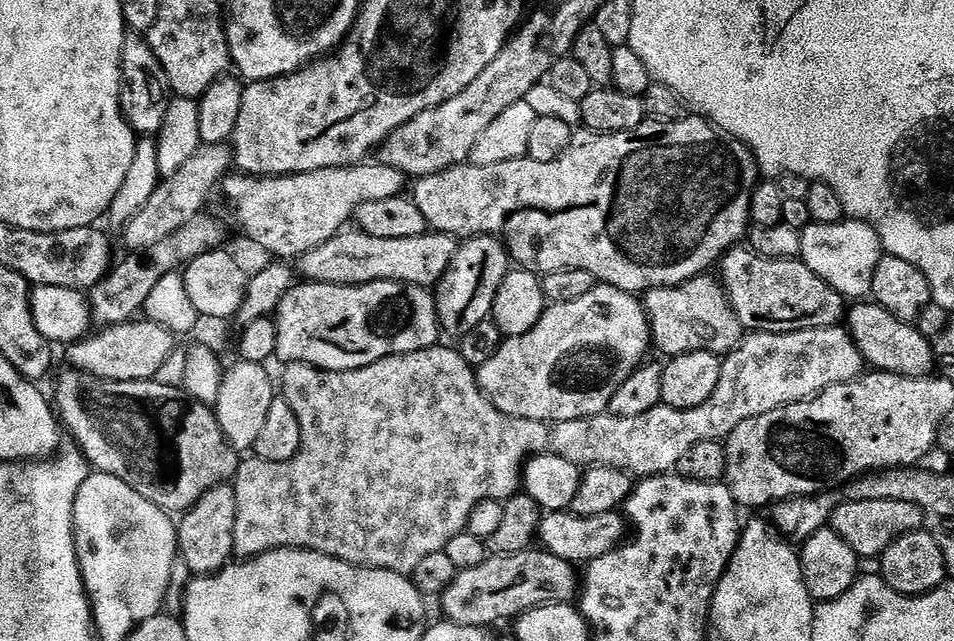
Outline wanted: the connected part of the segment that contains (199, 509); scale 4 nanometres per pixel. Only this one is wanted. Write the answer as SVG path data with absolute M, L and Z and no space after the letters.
M225 482L210 490L196 504L183 513L178 524L178 556L196 578L215 576L234 556L234 522L236 521L236 488Z

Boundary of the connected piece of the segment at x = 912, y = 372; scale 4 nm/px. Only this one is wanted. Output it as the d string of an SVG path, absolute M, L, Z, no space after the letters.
M875 302L853 303L846 316L846 327L860 347L865 361L873 369L910 378L931 376L937 371L938 361L933 341L927 340L909 321L894 318L894 314Z

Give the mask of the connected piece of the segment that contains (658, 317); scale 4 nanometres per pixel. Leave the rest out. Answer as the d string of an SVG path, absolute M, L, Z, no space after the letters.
M705 274L688 280L685 284L677 284L674 288L653 288L643 297L644 311L648 313L648 323L652 330L655 347L665 352L665 357L681 356L687 352L715 352L727 354L735 352L746 336L746 329L740 324L739 317L732 307L728 292L723 283L715 275Z

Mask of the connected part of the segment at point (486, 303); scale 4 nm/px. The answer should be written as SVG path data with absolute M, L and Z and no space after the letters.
M473 236L459 245L440 283L435 285L436 317L440 319L440 331L447 336L468 336L483 320L492 314L492 303L498 294L498 286L510 271L507 247L494 236Z

